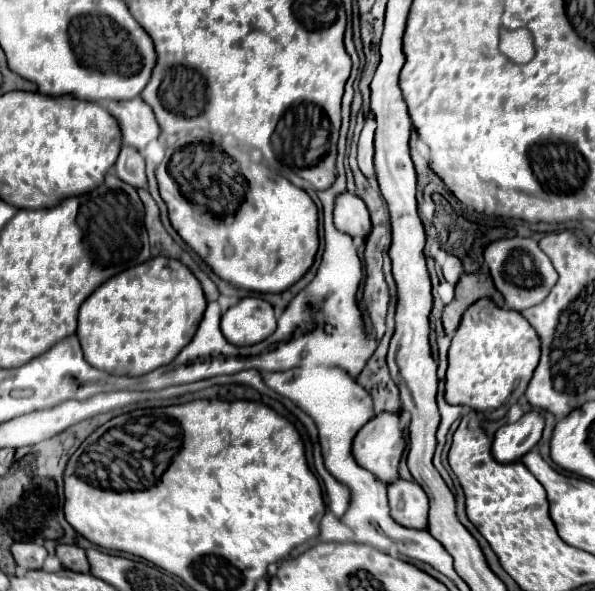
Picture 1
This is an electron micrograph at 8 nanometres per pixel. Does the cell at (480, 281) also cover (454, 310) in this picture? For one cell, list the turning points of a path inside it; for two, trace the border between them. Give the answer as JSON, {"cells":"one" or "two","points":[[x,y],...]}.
{"cells":"one","points":[[469,296]]}

